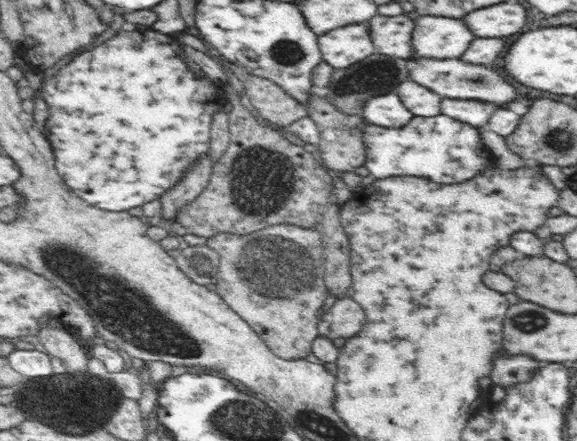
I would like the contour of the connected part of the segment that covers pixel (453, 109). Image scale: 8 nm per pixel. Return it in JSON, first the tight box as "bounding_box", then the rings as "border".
{"bounding_box":[440,98,496,128],"border":[[[442,98],[440,105],[441,114],[457,118],[477,128],[485,126],[496,109],[496,105],[491,102],[487,104],[482,100],[455,100],[455,98]]]}

